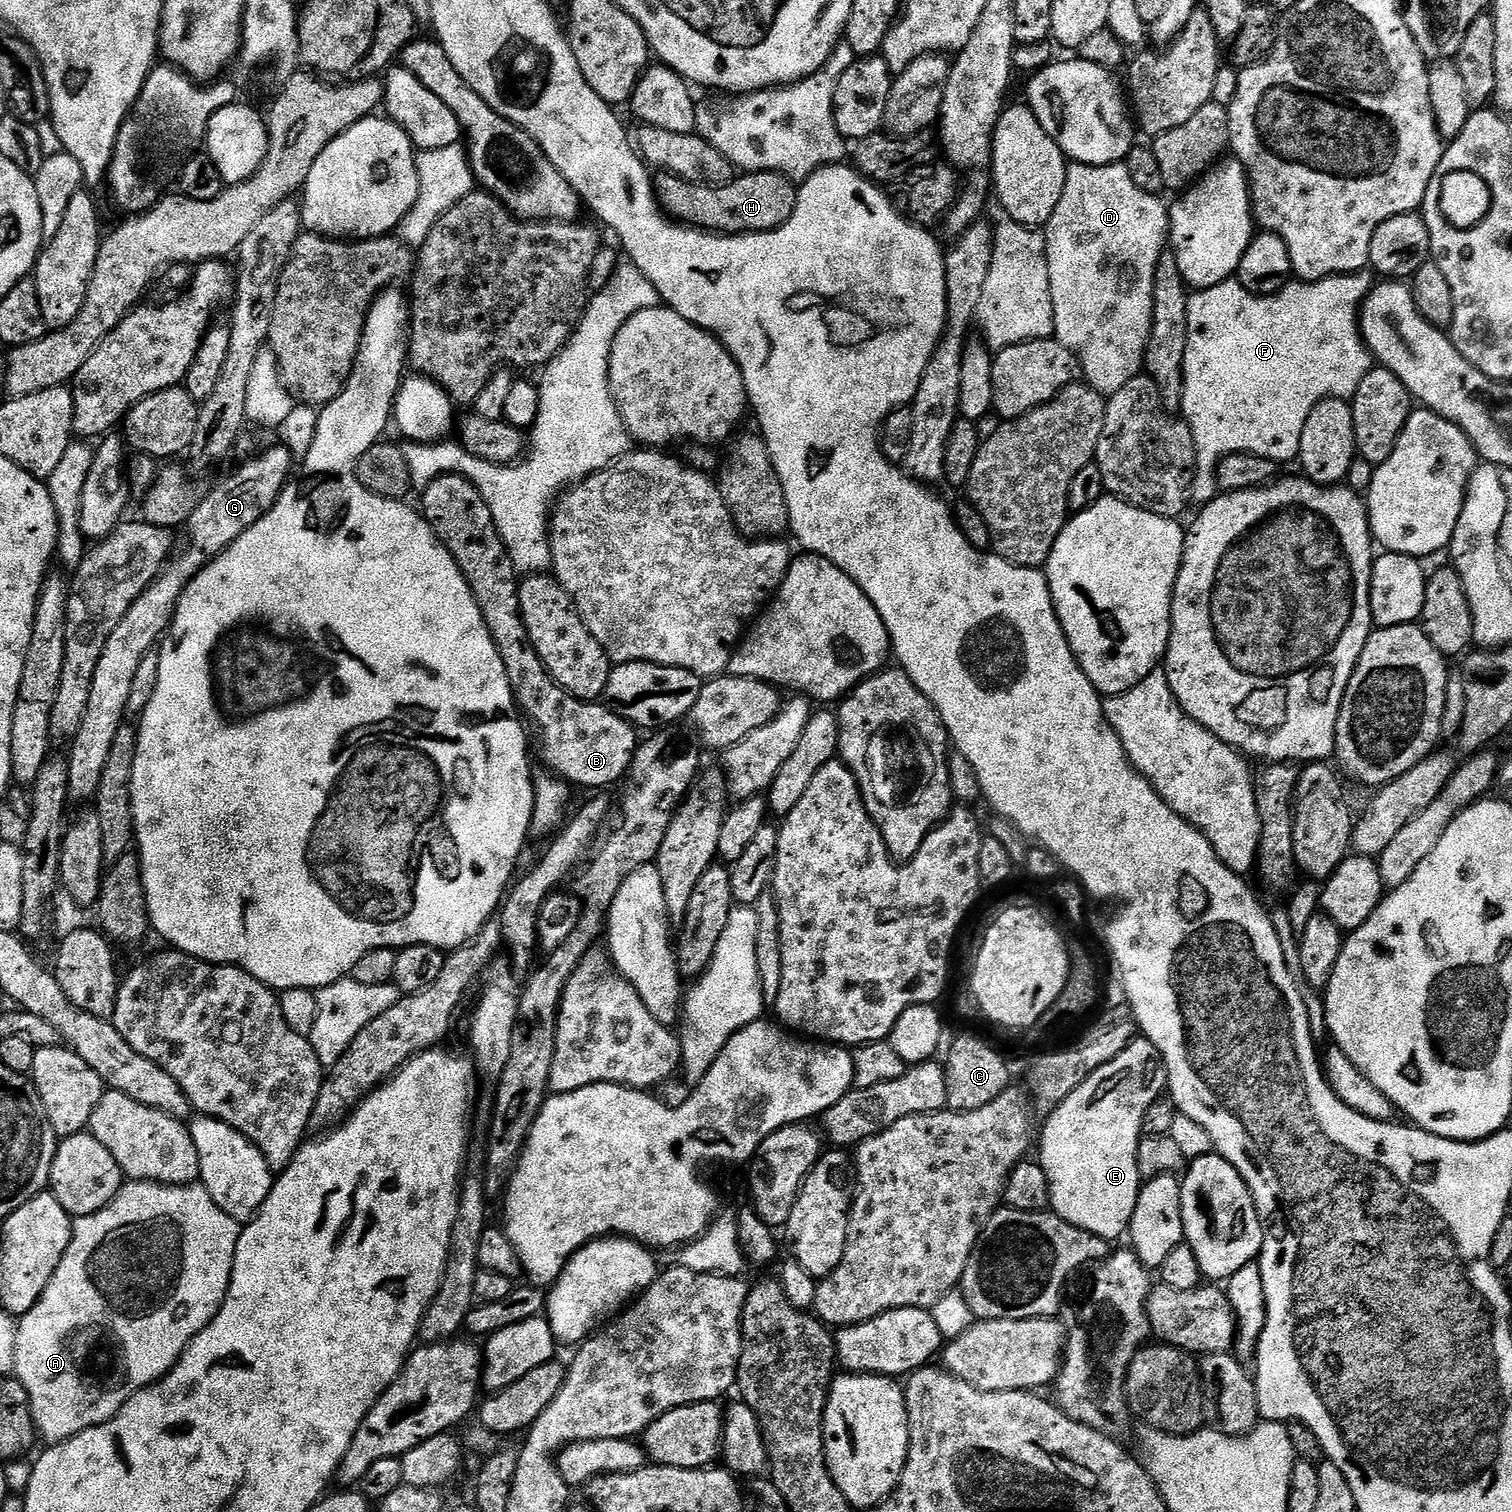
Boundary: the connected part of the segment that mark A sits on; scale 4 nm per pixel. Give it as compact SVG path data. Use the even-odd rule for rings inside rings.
M134 1180L125 1183L118 1195L101 1212L79 1217L73 1223L72 1241L70 1246L66 1246L66 1254L62 1254L62 1262L58 1262L58 1270L54 1270L54 1278L50 1278L50 1286L46 1286L42 1299L26 1315L19 1317L16 1325L18 1342L14 1350L14 1376L26 1390L32 1420L36 1424L39 1439L45 1440L45 1445L63 1444L94 1426L106 1423L114 1418L114 1414L118 1414L118 1410L122 1410L131 1396L156 1384L166 1373L171 1372L173 1366L180 1361L182 1353L188 1349L188 1343L216 1317L226 1298L234 1266L234 1250L238 1246L241 1231L241 1225L218 1208L200 1182L154 1184L151 1180Z

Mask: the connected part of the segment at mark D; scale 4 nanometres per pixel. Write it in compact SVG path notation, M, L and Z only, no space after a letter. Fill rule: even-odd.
M1069 163L1066 174L1066 186L1058 206L1054 207L1053 216L1043 229L1045 238L1046 258L1049 262L1050 295L1053 299L1054 310L1054 339L1062 346L1066 346L1080 362L1080 371L1083 379L1094 389L1099 396L1110 397L1118 394L1126 382L1144 372L1144 355L1150 340L1152 329L1152 315L1154 314L1154 274L1160 261L1160 255L1166 251L1168 240L1168 209L1167 203L1163 204L1160 196L1146 194L1146 190L1138 190L1134 186L1134 178L1130 178L1127 163L1119 164L1078 164Z

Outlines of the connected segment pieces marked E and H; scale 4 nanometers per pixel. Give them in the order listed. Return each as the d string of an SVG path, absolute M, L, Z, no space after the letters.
M1137 1038L1114 1058L1114 1062L1106 1062L1106 1066L1094 1070L1078 1090L1069 1094L1053 1112L1047 1113L1045 1120L1048 1121L1042 1124L1038 1136L1038 1162L1046 1170L1046 1178L1050 1178L1051 1211L1109 1242L1115 1242L1123 1232L1125 1235L1129 1231L1142 1187L1136 1157L1142 1139L1142 1118L1146 1118L1146 1110L1150 1110L1152 1103L1165 1095L1167 1087L1168 1071L1162 1054L1148 1040Z
M750 172L740 174L731 182L719 186L710 184L691 184L677 176L660 174L654 180L655 200L663 209L664 216L676 222L683 222L713 234L743 234L746 232L772 232L780 228L794 214L797 185L779 172Z

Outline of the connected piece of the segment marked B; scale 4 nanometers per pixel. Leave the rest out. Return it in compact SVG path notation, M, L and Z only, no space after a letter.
M446 474L434 478L422 489L424 496L418 503L419 511L424 521L431 526L434 534L446 546L446 550L454 558L458 570L466 578L474 598L478 602L478 610L482 610L482 618L490 630L490 638L502 658L502 666L506 666L506 678L514 690L519 711L526 717L534 740L540 743L540 752L544 755L543 763L555 772L561 780L568 781L569 785L581 784L592 790L608 790L611 784L616 784L627 777L632 759L636 757L638 747L637 729L630 722L626 722L603 702L589 702L572 696L562 686L553 682L543 664L541 664L530 638L526 634L526 622L522 618L520 609L520 580L514 562L506 550L503 538L498 534L494 514L490 514L490 506L486 506L486 498L469 482L465 476Z

